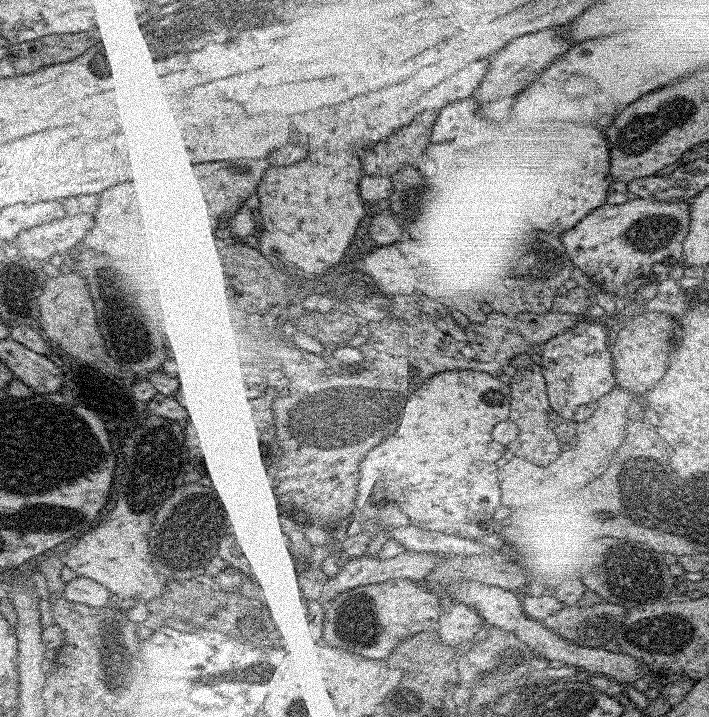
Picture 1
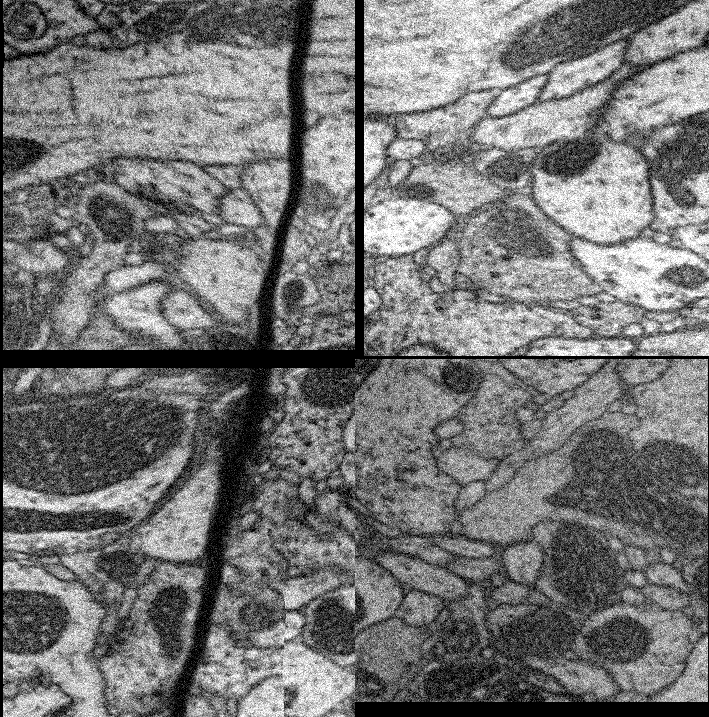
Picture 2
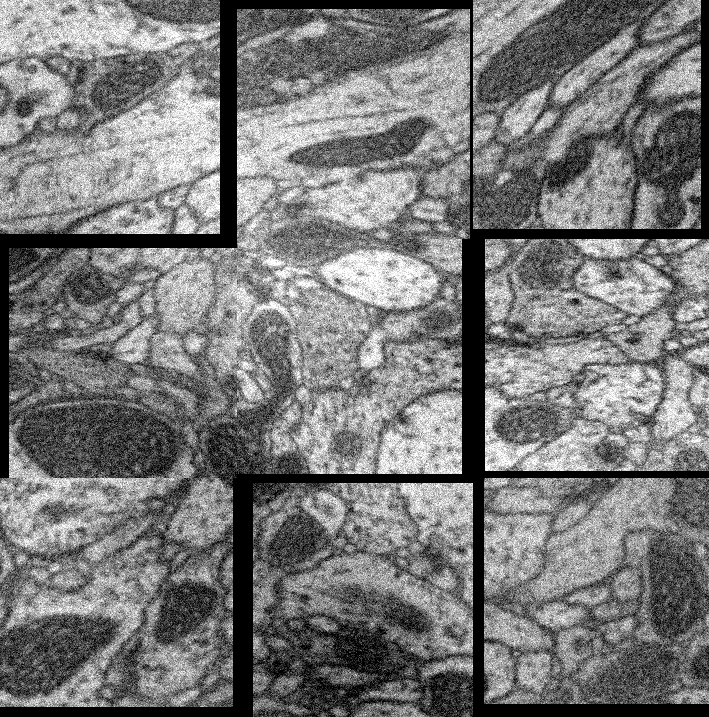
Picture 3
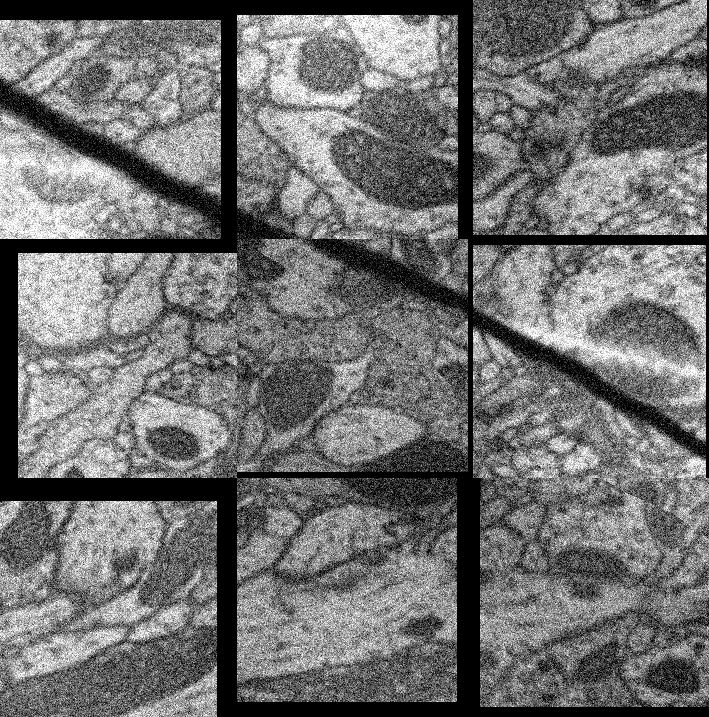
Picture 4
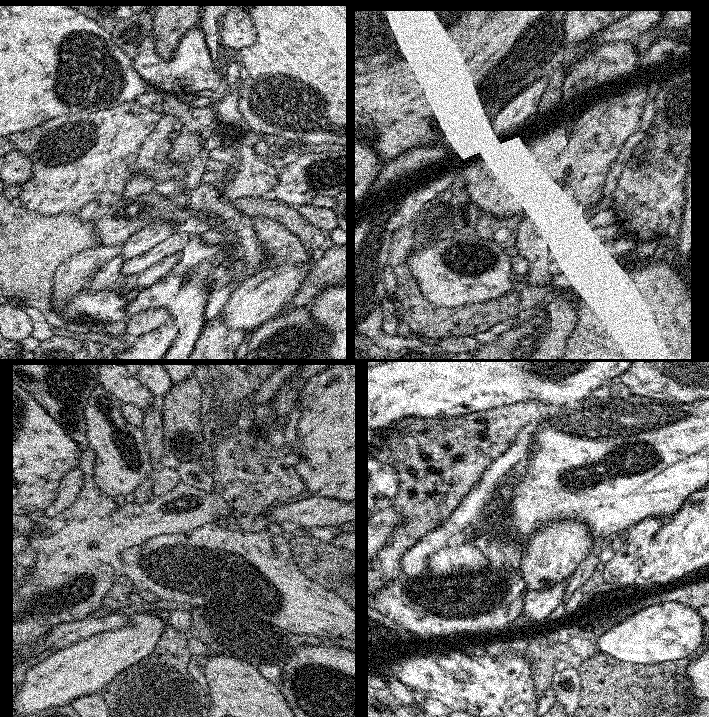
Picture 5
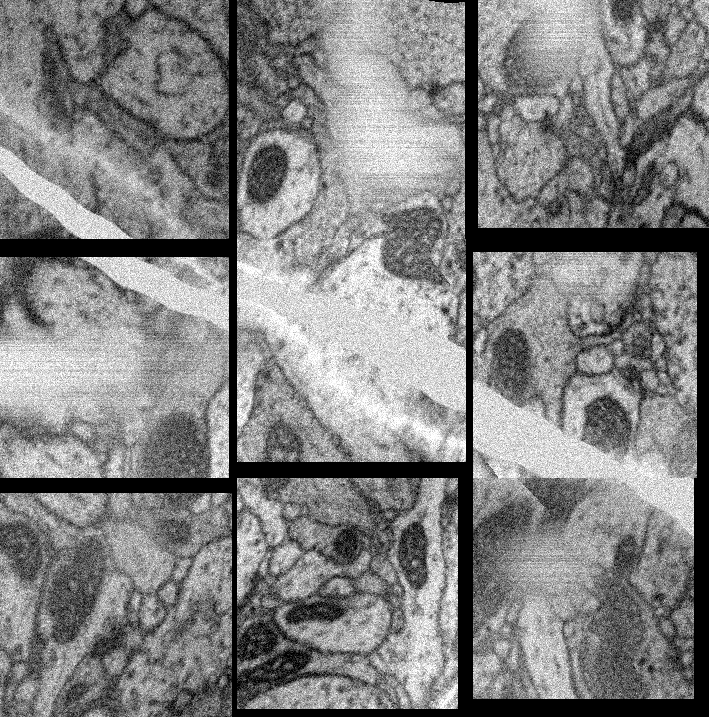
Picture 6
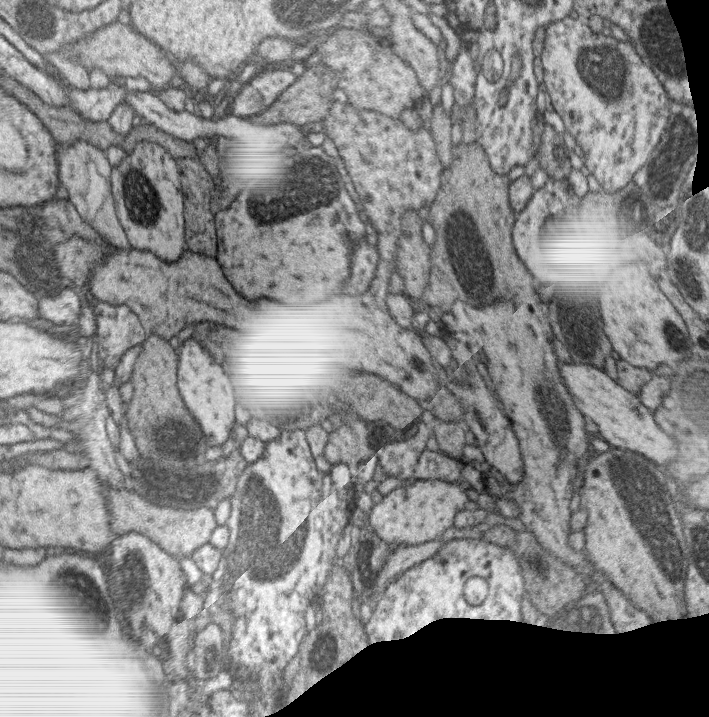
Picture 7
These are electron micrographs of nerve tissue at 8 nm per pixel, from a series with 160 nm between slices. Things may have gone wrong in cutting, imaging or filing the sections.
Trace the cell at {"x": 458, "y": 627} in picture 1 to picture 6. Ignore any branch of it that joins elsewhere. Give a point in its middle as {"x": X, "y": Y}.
{"x": 594, "y": 361}

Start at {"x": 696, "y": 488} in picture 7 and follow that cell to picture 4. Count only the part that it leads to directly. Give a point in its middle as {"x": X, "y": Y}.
{"x": 600, "y": 2}

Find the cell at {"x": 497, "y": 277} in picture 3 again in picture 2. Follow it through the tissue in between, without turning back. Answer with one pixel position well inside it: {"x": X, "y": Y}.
{"x": 443, "y": 257}

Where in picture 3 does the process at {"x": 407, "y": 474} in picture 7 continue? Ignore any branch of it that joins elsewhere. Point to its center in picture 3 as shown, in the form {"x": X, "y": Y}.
{"x": 167, "y": 351}

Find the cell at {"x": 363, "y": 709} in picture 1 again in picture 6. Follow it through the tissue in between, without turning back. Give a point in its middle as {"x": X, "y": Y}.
{"x": 607, "y": 529}

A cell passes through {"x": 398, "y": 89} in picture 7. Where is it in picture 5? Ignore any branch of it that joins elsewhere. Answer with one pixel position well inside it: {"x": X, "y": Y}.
{"x": 154, "y": 150}

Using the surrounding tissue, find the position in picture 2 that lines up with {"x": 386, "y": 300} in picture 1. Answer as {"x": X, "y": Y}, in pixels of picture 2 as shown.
{"x": 391, "y": 255}

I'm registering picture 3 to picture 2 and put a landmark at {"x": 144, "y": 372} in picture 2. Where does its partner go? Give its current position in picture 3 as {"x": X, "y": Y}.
{"x": 151, "y": 394}

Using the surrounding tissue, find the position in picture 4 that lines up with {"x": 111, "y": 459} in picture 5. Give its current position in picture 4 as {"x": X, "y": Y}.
{"x": 533, "y": 301}

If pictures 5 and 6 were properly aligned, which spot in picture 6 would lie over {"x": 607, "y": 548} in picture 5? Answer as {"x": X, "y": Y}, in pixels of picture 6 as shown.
{"x": 107, "y": 442}

